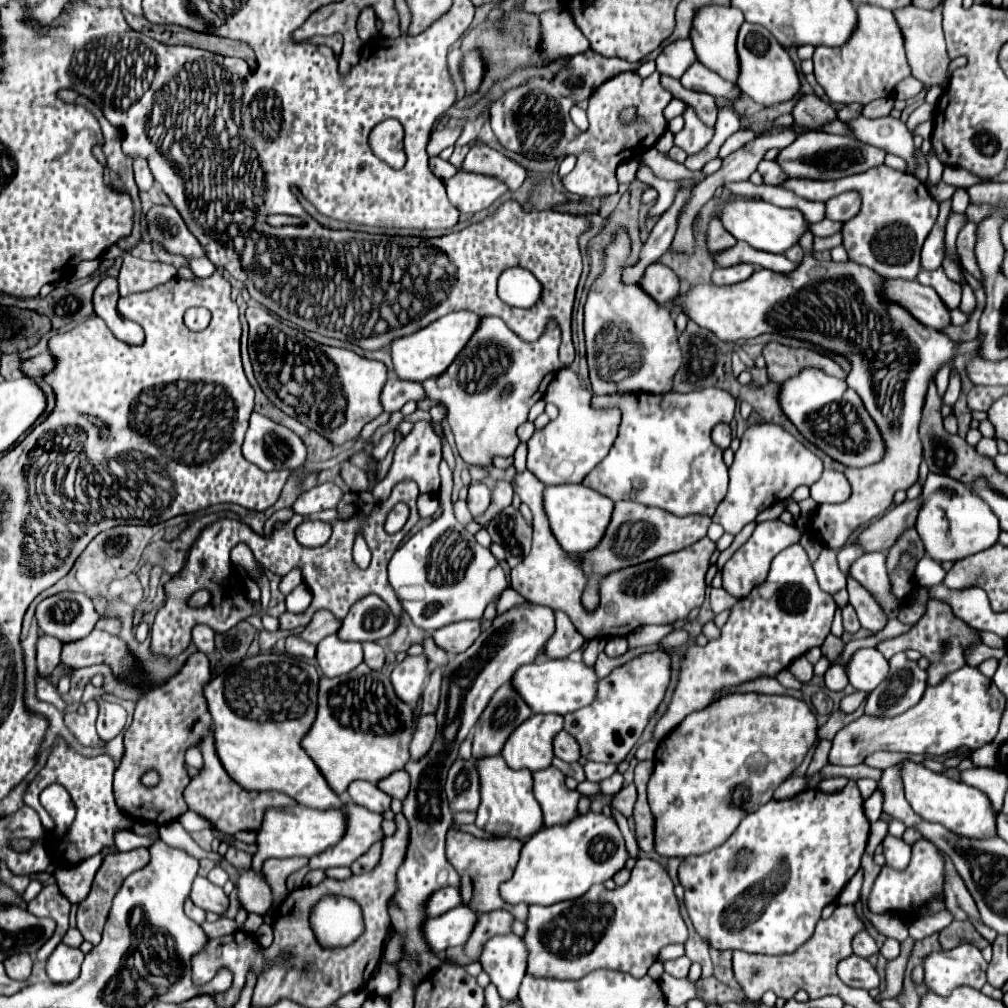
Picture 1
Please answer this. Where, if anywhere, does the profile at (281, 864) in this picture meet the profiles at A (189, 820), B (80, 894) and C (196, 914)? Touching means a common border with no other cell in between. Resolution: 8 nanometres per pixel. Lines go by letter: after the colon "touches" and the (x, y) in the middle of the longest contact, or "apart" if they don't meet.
A: apart
B: apart
C: apart

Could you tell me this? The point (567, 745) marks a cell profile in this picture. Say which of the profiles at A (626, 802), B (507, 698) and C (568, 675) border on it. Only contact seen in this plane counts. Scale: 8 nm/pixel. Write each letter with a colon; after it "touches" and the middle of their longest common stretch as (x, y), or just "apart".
A: apart
B: apart
C: apart

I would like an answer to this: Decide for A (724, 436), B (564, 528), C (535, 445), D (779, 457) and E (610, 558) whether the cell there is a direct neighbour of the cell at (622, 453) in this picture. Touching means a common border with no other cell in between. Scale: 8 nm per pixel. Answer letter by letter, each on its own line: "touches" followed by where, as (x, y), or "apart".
A: touches (711, 434)
B: touches (598, 492)
C: touches (616, 436)
D: touches (724, 496)
E: touches (664, 509)

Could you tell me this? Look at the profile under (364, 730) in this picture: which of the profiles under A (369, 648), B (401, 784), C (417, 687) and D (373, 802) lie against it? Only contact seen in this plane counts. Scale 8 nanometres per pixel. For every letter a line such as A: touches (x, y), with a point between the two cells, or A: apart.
A: touches (371, 667)
B: touches (388, 775)
C: touches (396, 694)
D: touches (359, 779)

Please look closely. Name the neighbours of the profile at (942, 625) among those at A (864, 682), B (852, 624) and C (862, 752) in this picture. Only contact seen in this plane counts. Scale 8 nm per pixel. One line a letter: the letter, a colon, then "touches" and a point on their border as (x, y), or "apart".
A: touches (881, 653)
B: apart
C: touches (946, 674)

